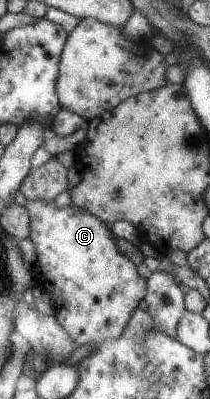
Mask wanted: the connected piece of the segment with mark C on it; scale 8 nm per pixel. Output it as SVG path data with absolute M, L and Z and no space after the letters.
M27 200L28 239L36 249L31 267L34 285L44 289L56 309L56 321L81 345L117 340L131 315L147 295L147 281L119 248L113 233L99 217L74 204L58 207L54 200Z

